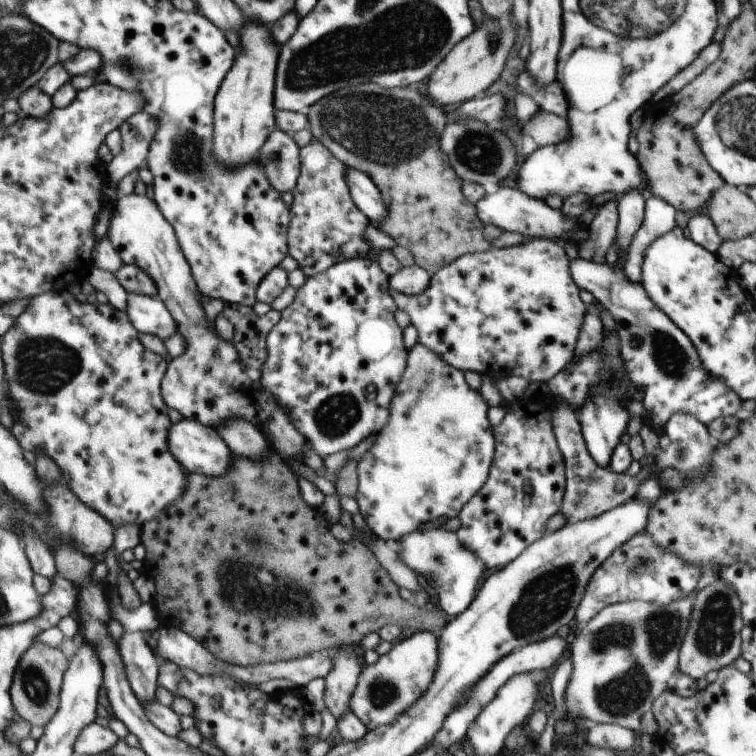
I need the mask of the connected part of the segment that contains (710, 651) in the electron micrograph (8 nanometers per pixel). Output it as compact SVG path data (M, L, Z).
M721 577L696 594L696 602L686 638L680 649L680 672L698 681L711 670L720 671L733 665L742 654L741 601L734 586Z

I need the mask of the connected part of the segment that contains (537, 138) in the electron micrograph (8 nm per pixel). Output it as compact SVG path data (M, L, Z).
M542 111L534 114L527 122L520 123L520 131L526 134L538 144L538 147L546 147L568 140L570 126L566 119L554 114Z

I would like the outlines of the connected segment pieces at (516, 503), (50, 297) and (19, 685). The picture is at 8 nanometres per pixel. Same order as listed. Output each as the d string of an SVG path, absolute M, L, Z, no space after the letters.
M595 349L580 356L576 362L572 362L567 369L554 378L554 381L547 381L545 384L548 392L538 390L530 396L522 396L520 399L516 398L514 401L505 403L503 422L494 428L496 452L494 452L494 462L492 462L488 479L457 517L460 520L460 529L456 532L458 540L470 551L476 552L486 567L502 569L521 556L530 545L550 533L546 520L560 510L560 506L564 505L565 497L565 456L561 454L557 444L556 432L553 430L553 415L562 403L565 403L572 411L578 412L593 396L598 386L618 389L621 380L614 377L615 374L612 371L606 371L606 362L607 358L605 354L602 354L602 350Z
M68 291L45 293L31 300L24 314L17 318L12 331L2 338L10 392L14 394L18 408L20 408L20 412L18 412L20 421L15 421L12 434L18 436L22 447L26 448L25 451L43 449L51 458L54 458L76 495L84 503L88 503L89 506L105 515L116 528L131 523L139 523L142 528L144 524L166 512L170 506L182 502L189 486L189 472L181 466L169 448L169 437L173 424L170 414L168 414L170 412L169 404L166 403L163 394L163 383L165 375L169 373L169 364L166 362L166 358L162 358L152 350L146 350L146 346L140 342L140 331L126 311L119 310L111 303L80 304Z
M45 643L33 646L23 658L13 687L13 702L22 718L44 728L54 721L61 710L61 695L71 664L68 656L58 647L50 647Z

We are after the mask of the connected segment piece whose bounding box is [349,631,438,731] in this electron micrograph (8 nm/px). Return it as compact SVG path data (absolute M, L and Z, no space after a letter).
M419 631L410 638L392 645L388 654L380 657L375 664L364 665L349 708L368 731L392 724L422 697L437 666L436 644L438 639L432 632Z

